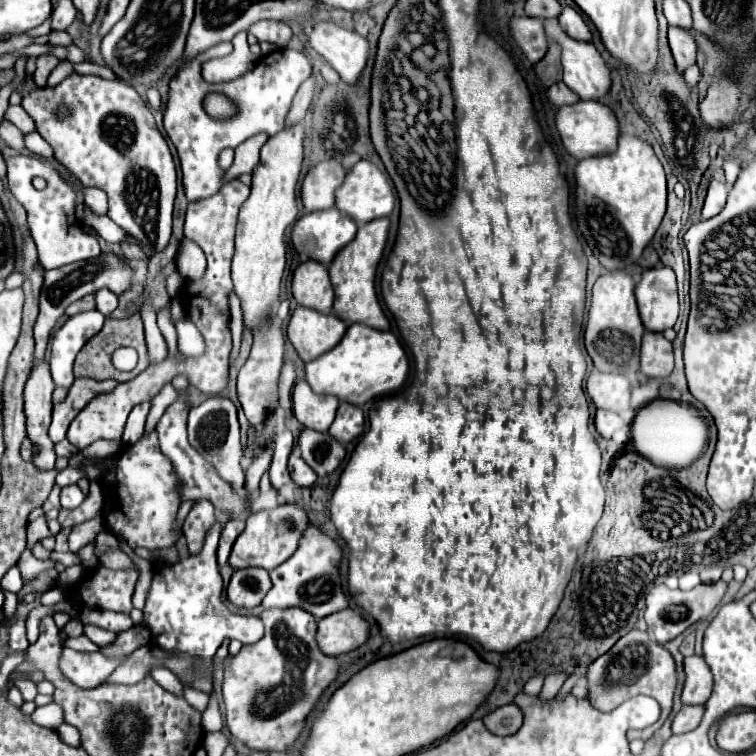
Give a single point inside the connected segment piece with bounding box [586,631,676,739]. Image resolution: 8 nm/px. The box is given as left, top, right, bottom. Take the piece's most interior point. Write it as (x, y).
(637, 665)

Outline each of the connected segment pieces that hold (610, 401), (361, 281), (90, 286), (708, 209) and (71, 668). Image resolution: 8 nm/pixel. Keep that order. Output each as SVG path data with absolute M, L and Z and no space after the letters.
M594 369L586 381L586 391L600 409L624 411L630 407L630 379L626 375Z
M388 217L364 223L362 227L358 227L354 241L348 243L344 249L340 249L340 253L334 257L328 271L330 271L330 279L334 285L334 293L336 293L334 313L340 319L352 321L352 323L364 323L368 327L382 329L382 331L390 329L390 323L386 319L386 315L380 307L378 295L376 295L376 269L378 269L378 263L384 255L388 231L390 231Z
M102 253L98 259L90 259L90 261L80 261L80 263L70 263L52 271L44 273L44 285L42 285L42 293L40 293L40 315L38 321L34 325L34 341L36 341L36 351L34 351L34 359L36 357L44 357L46 353L46 345L52 333L52 327L56 325L56 321L64 315L64 309L68 303L78 301L90 293L94 293L96 289L110 289L114 293L122 293L130 287L130 279L132 279L132 271L130 267L124 263L124 259L118 259L114 253Z
M712 181L708 187L704 207L702 207L702 219L710 219L710 217L718 215L726 205L726 197L728 197L728 185L720 183L720 181Z
M64 647L60 657L60 671L74 685L82 689L94 689L100 683L104 683L104 679L124 661L126 657L106 657L102 651L78 653L74 649Z

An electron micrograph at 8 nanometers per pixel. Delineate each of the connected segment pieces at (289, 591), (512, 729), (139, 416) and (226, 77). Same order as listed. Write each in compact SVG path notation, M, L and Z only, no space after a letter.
M310 525L308 533L304 533L304 539L300 541L300 549L288 561L284 561L284 565L278 565L274 571L270 571L272 589L264 597L262 607L264 609L300 607L312 613L316 619L346 609L348 599L342 593L340 573L338 573L340 555L342 555L340 547L330 537L320 533L314 525Z
M512 703L512 705L504 705L504 707L488 713L482 721L492 735L504 737L504 735L514 735L522 727L524 713L518 705Z
M144 401L140 405L136 405L128 417L128 423L126 423L126 429L124 429L124 437L122 437L122 443L134 443L140 439L140 433L142 433L142 425L146 421L146 415L150 411L150 401Z
M244 31L238 33L232 39L232 45L234 45L232 55L228 57L224 64L221 62L221 65L226 66L220 66L220 59L214 59L214 61L206 63L206 81L208 83L219 83L236 79L256 65L256 57L248 49L248 41L246 41L246 33Z

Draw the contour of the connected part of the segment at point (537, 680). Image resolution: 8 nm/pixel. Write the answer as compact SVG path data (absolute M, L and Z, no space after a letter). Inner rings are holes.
M537 674L532 677L524 686L524 692L530 696L536 696L540 693L544 682L544 675Z

